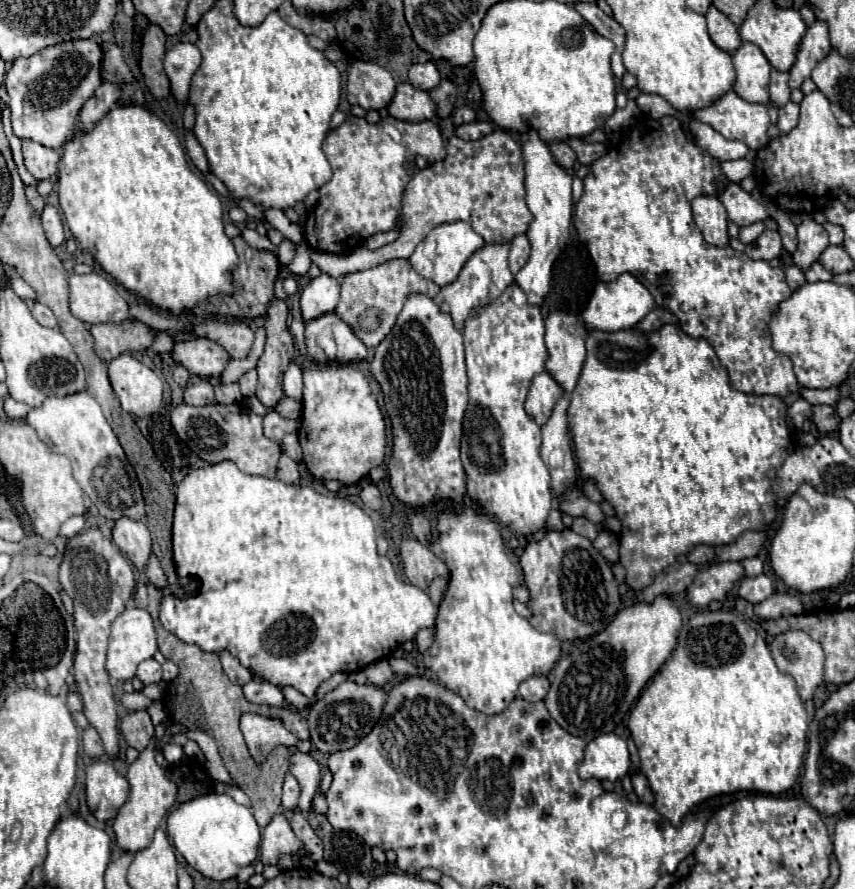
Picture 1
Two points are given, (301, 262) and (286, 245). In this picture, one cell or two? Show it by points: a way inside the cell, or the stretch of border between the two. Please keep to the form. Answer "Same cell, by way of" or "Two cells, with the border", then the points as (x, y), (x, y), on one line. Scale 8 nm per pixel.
Two cells, with the border (288, 265), (293, 261), (294, 255), (296, 254), (296, 246)

